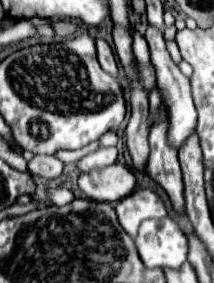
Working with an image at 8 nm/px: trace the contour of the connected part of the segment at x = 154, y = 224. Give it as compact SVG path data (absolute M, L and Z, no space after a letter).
M151 219L141 223L139 235L135 237L139 257L145 267L181 267L187 261L187 237L175 219Z

